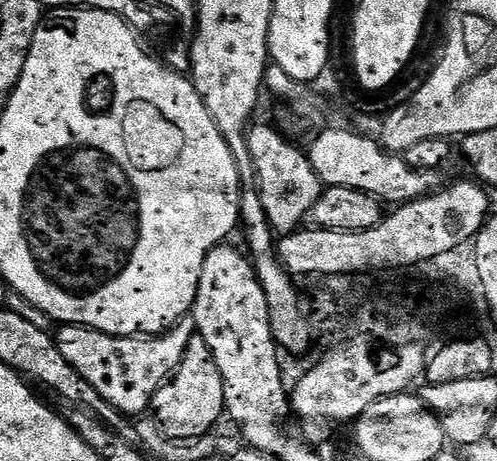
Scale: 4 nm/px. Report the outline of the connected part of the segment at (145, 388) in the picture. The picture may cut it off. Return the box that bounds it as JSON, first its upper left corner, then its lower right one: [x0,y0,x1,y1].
[54,315,197,419]

